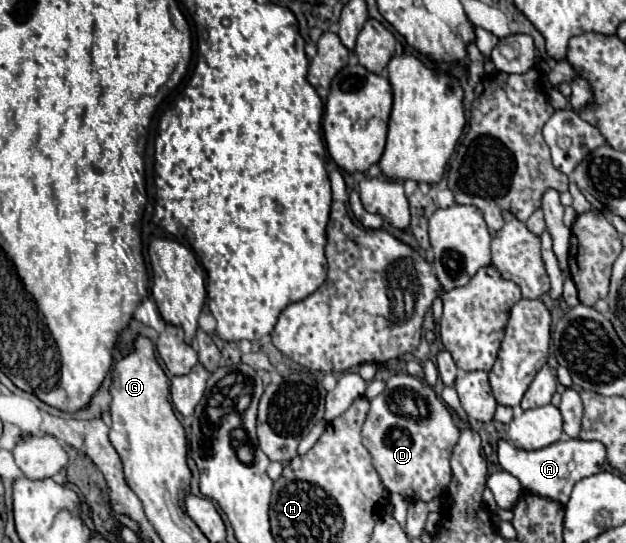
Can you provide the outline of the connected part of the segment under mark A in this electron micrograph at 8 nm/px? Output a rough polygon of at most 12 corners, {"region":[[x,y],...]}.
{"region":[[568,439],[538,451],[500,441],[498,461],[524,491],[566,505],[602,469],[600,441]]}

